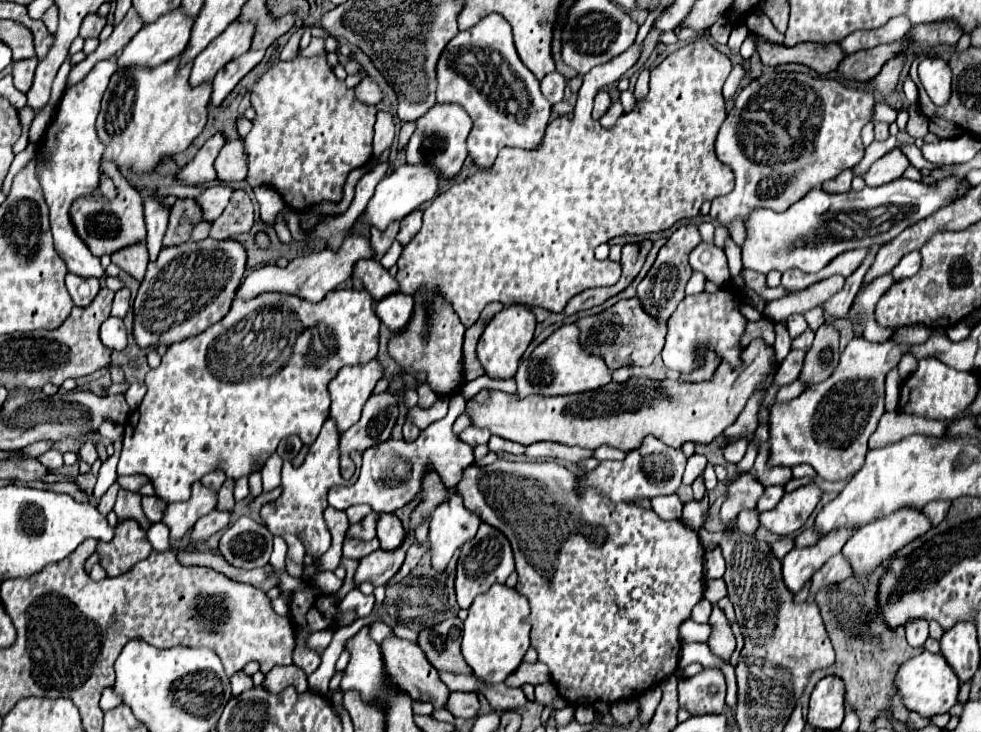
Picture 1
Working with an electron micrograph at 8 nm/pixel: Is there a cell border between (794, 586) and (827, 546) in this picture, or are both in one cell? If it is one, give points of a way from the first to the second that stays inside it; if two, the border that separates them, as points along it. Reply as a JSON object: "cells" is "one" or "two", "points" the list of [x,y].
{"cells":"one","points":[[795,570],[809,559]]}

